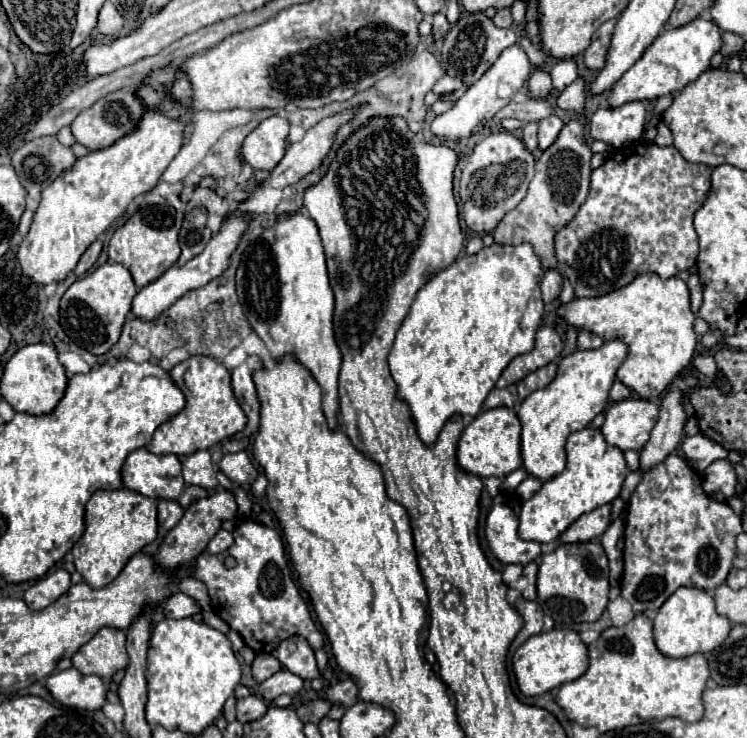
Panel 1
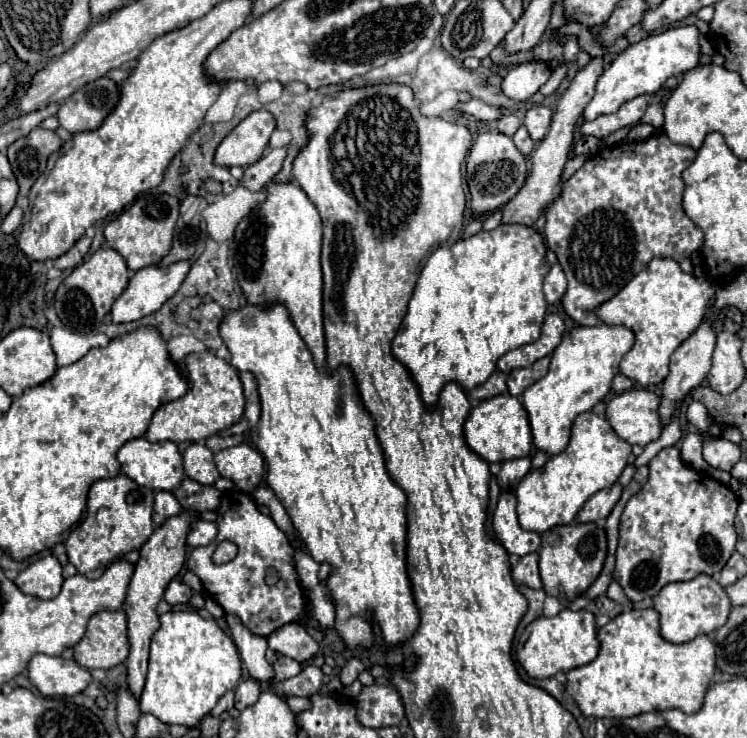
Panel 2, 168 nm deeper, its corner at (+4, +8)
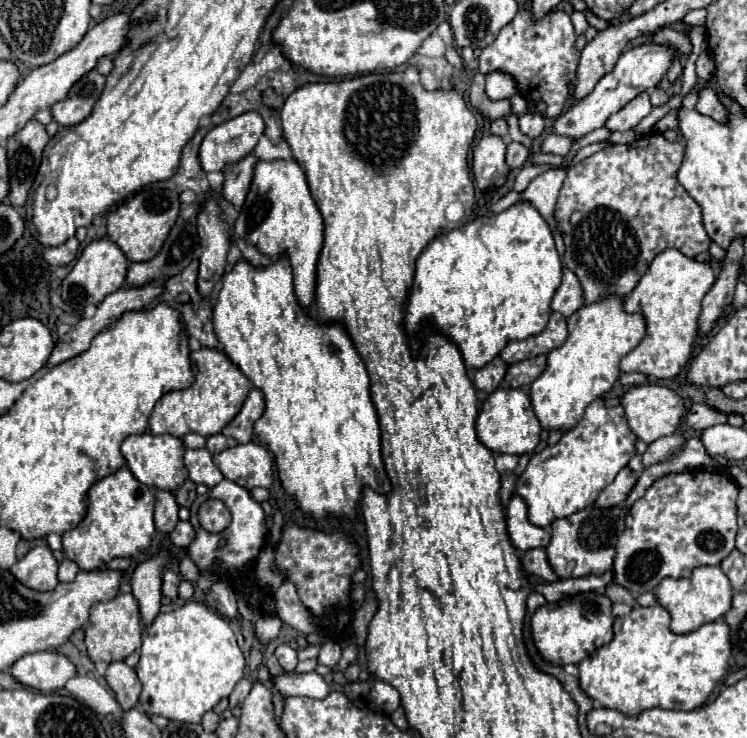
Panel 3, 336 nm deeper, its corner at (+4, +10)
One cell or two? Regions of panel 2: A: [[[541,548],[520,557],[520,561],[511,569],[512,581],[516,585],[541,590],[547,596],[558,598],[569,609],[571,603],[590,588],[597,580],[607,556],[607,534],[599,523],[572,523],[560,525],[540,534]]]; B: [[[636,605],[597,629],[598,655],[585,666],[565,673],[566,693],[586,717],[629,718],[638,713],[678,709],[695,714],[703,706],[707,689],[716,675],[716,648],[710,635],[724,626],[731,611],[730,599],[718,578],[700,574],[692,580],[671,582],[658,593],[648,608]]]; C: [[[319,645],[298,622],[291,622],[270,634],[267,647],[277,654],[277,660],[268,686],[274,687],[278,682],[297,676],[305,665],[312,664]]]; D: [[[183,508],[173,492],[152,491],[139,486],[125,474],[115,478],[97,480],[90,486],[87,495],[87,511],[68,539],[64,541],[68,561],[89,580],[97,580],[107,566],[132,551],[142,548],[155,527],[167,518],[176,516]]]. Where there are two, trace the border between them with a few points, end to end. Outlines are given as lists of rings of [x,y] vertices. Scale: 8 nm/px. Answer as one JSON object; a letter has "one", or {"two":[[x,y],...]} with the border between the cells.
{"A":{"two":[[538,552],[538,572],[543,588]]},"B":{"two":[[651,604],[658,615],[659,633],[668,641],[683,643],[698,635],[709,636]]},"C":{"two":[[277,655],[281,654],[291,657],[303,666]]},"D":{"two":[[156,492],[154,494],[151,516],[152,523],[155,526]]}}

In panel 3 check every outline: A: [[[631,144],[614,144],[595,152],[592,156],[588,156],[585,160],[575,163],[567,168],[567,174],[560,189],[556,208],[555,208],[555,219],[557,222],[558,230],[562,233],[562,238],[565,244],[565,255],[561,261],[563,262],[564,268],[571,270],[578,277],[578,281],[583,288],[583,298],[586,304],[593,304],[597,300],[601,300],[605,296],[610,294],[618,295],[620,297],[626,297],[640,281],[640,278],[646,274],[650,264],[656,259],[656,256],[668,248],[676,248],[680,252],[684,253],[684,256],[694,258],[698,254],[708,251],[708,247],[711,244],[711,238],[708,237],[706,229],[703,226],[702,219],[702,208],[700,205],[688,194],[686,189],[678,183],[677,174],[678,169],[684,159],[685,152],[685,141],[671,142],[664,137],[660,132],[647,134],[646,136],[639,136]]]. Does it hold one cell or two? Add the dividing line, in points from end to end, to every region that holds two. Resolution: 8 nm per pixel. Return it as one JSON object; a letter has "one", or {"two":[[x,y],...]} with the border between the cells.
{"A":"one"}

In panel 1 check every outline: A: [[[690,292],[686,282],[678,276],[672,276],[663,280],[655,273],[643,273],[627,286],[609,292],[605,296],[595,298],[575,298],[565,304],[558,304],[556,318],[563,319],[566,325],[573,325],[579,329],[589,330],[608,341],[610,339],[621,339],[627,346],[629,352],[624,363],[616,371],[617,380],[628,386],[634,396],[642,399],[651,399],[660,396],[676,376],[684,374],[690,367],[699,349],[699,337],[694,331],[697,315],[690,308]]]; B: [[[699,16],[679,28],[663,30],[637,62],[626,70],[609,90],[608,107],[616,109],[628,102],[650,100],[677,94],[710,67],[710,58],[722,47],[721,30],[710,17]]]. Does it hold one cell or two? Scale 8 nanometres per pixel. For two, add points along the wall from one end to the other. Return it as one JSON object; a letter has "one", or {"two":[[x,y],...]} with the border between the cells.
{"A":"one","B":"one"}

